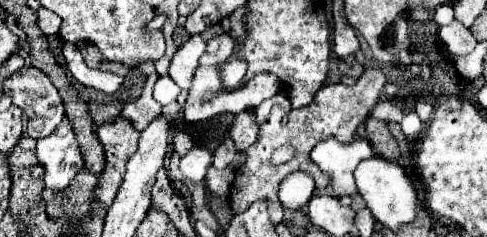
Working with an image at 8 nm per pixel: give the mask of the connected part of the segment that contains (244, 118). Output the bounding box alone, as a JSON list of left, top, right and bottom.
[230,111,259,151]

